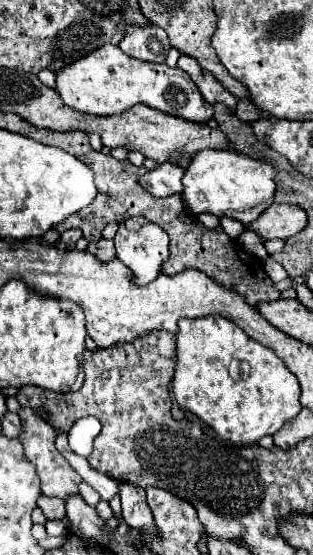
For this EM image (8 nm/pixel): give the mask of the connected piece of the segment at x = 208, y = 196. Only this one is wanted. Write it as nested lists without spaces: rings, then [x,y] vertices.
[[[203,149],[195,153],[183,175],[183,201],[193,215],[211,213],[233,217],[243,225],[255,221],[271,203],[275,193],[275,167],[235,149]]]

